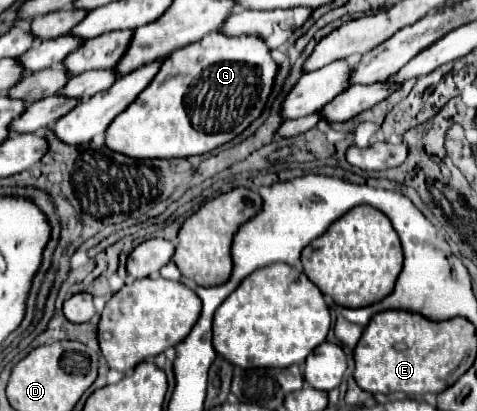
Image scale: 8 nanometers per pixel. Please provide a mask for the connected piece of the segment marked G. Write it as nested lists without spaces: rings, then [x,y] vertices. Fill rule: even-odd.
[[[218,30],[210,32],[162,62],[154,80],[108,126],[104,144],[130,158],[184,158],[210,152],[260,116],[276,70],[268,46],[258,36],[226,38]]]

